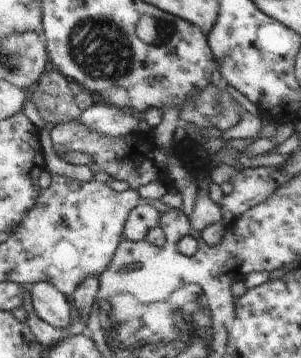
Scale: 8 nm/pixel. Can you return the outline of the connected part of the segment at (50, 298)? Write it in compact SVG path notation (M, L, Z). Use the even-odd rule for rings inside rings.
M49 282L35 284L35 286L31 286L31 290L33 290L35 312L51 326L65 330L71 324L69 322L71 320L69 318L71 306L69 306L65 294L61 294L59 288L55 284L49 284Z

